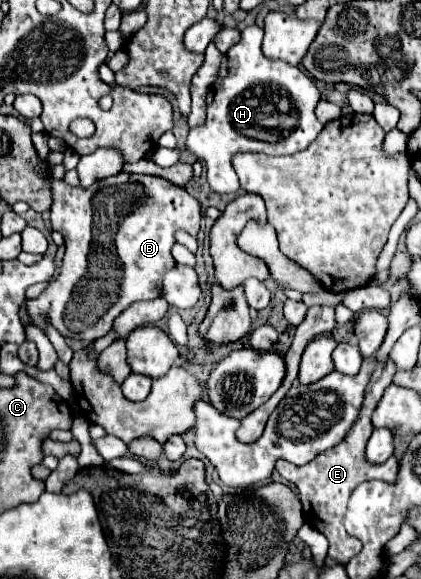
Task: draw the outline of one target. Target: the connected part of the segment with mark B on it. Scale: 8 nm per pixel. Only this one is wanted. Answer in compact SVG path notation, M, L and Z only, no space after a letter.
M118 173L114 177L106 177L104 181L96 181L92 187L88 189L82 189L82 187L72 187L72 185L66 185L64 181L58 181L58 179L44 179L50 189L52 189L52 207L50 207L50 219L52 219L52 229L62 233L64 235L64 241L66 241L66 255L62 259L62 267L60 267L60 275L56 277L56 281L50 281L50 285L46 287L46 291L38 297L38 299L32 299L28 301L28 311L30 315L34 317L34 321L42 327L42 315L46 315L50 319L50 323L64 335L64 337L72 337L72 339L86 339L86 341L96 341L100 337L104 337L110 327L112 327L112 321L126 309L130 307L132 303L136 301L150 301L150 299L158 299L162 295L162 279L164 279L164 273L176 265L174 257L170 255L170 249L172 245L176 243L174 241L174 233L176 231L186 231L190 235L198 235L198 229L200 229L200 217L202 217L202 211L200 211L200 203L188 195L186 191L182 191L180 187L172 185L170 181L162 179L162 177L154 177L154 175L136 175L136 173Z

